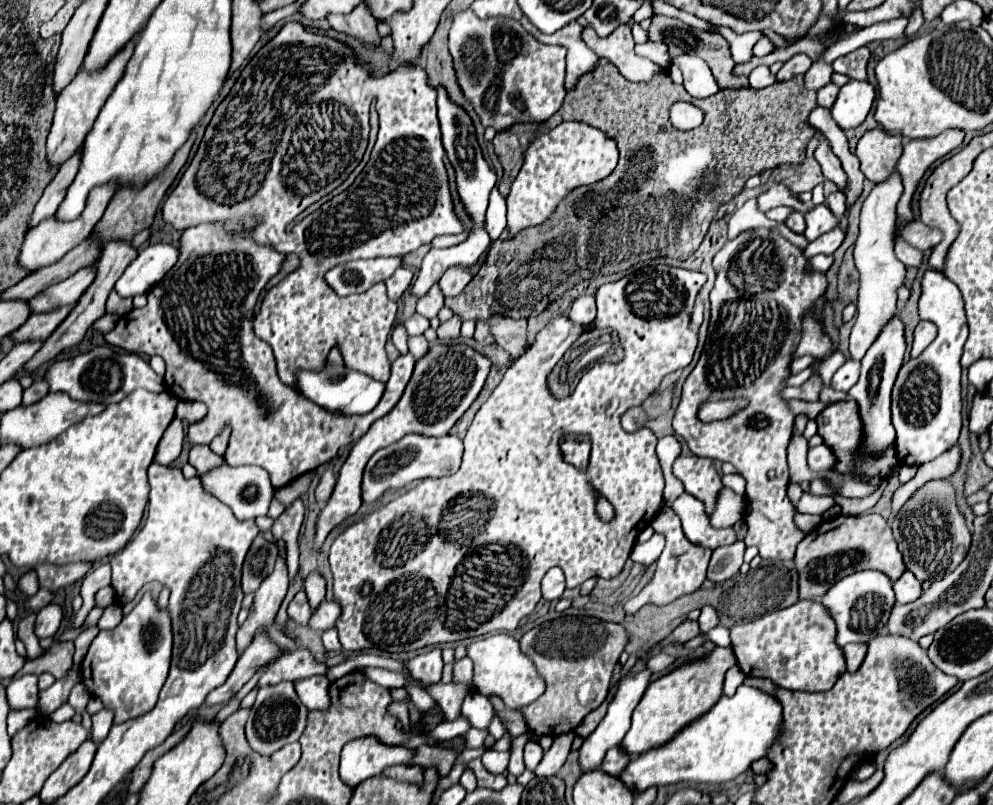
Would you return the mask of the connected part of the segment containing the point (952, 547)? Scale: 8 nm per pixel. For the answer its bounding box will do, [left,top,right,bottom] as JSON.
[892,480,970,582]

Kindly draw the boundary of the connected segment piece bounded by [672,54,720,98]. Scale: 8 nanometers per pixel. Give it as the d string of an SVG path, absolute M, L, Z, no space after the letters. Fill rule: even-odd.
M682 54L682 56L672 58L672 62L680 66L690 96L694 96L694 98L706 98L706 96L712 96L712 94L716 94L720 90L718 84L716 84L716 80L712 78L710 68L698 56Z

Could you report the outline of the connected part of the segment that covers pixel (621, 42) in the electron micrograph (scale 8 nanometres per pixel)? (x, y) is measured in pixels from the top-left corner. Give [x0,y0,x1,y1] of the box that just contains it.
[582,26,660,82]

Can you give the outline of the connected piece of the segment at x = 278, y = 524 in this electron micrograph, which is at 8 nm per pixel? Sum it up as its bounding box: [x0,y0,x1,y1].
[272,500,304,580]

